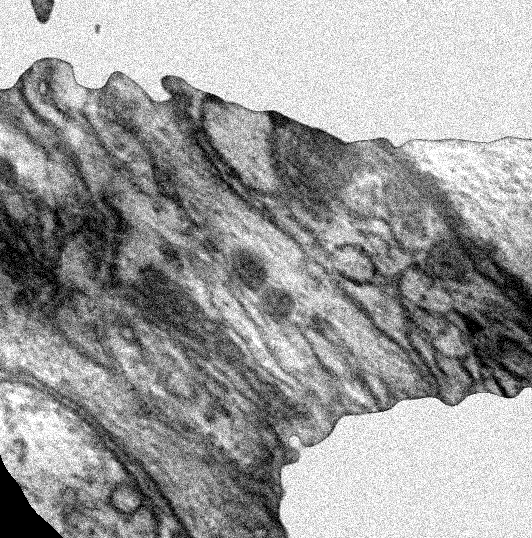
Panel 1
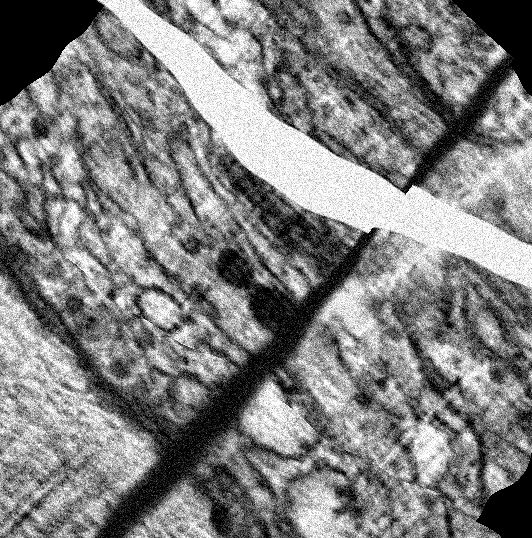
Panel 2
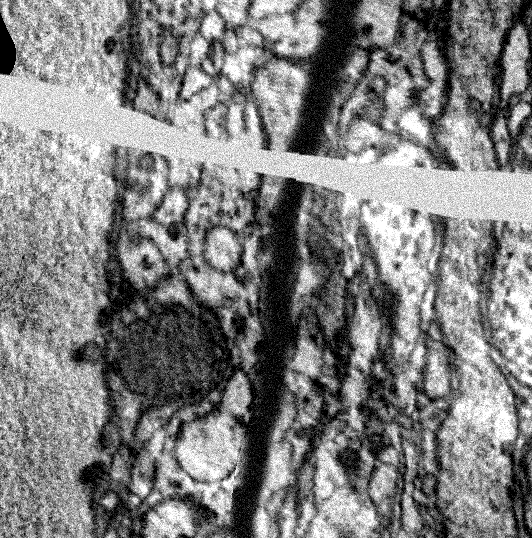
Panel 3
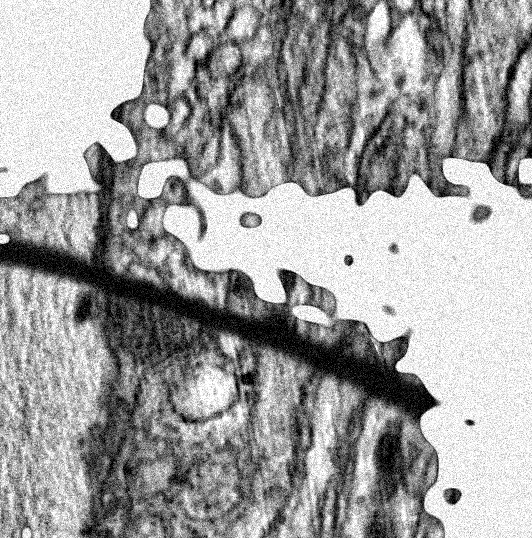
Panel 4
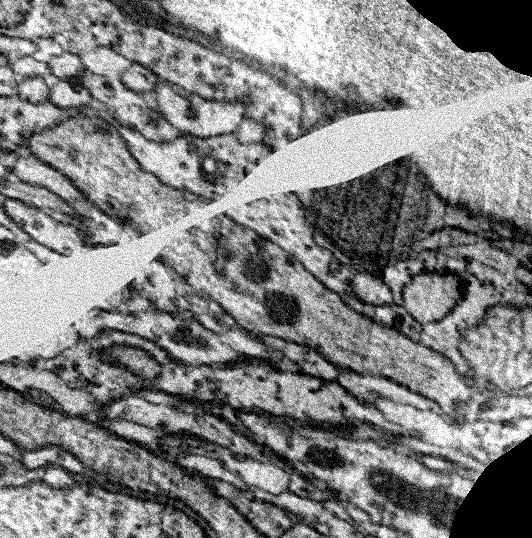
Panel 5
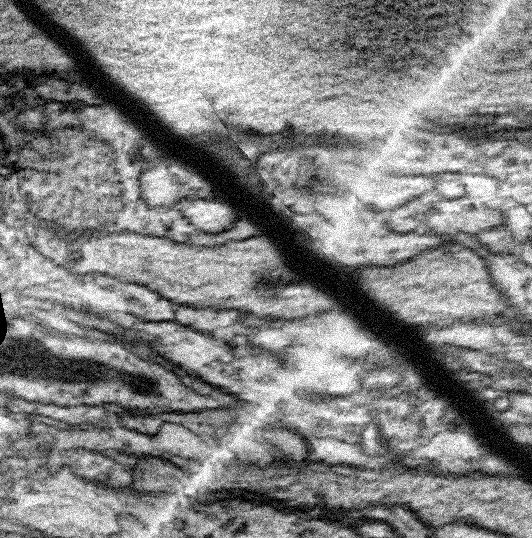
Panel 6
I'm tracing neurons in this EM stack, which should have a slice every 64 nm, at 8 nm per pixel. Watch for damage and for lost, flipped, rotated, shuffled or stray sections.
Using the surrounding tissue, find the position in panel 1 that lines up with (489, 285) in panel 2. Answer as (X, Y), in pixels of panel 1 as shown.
(16, 254)

